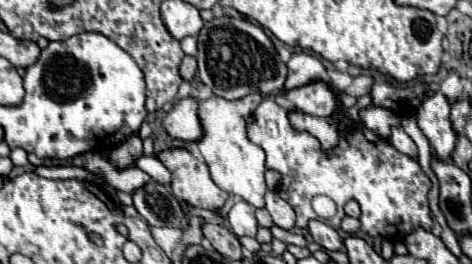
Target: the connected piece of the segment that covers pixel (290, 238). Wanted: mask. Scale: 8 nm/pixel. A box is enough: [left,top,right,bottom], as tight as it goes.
[270,226,306,246]

